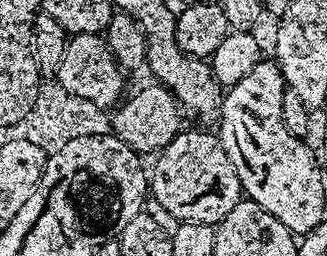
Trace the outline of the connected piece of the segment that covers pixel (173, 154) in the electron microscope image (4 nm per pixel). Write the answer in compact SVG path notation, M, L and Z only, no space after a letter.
M181 130L158 152L155 159L156 165L152 172L150 168L150 196L181 222L202 222L215 226L242 199L240 179L234 170L234 162L230 162L215 131Z

